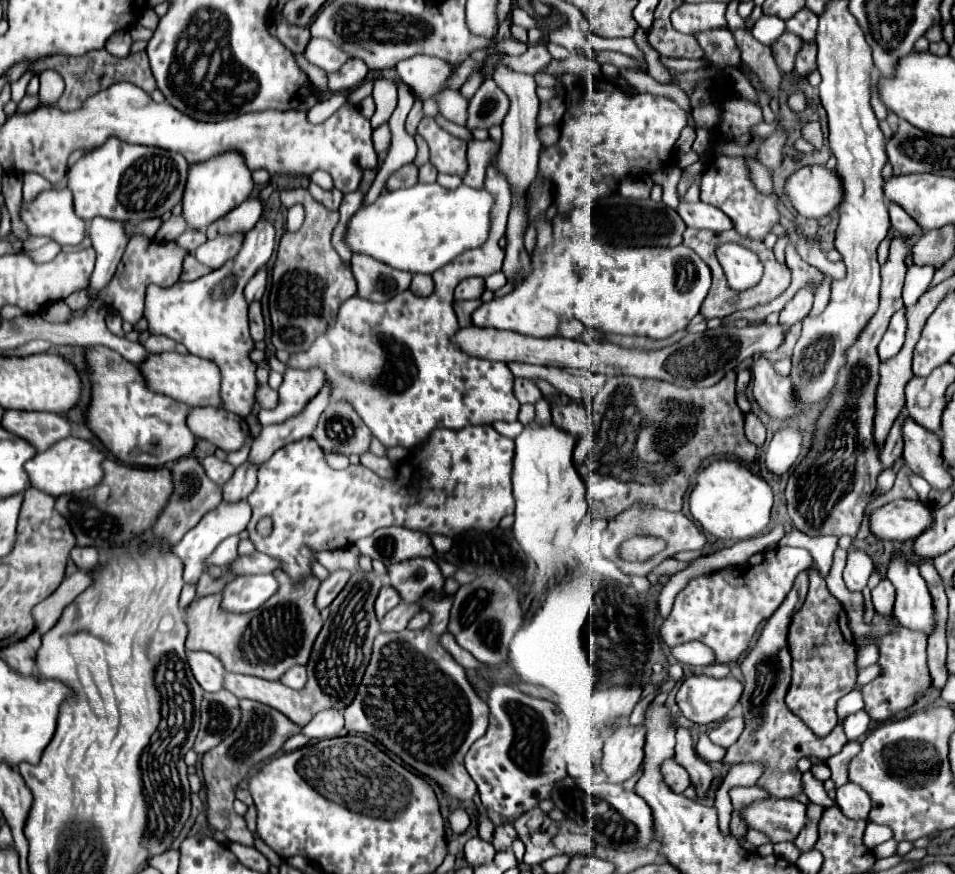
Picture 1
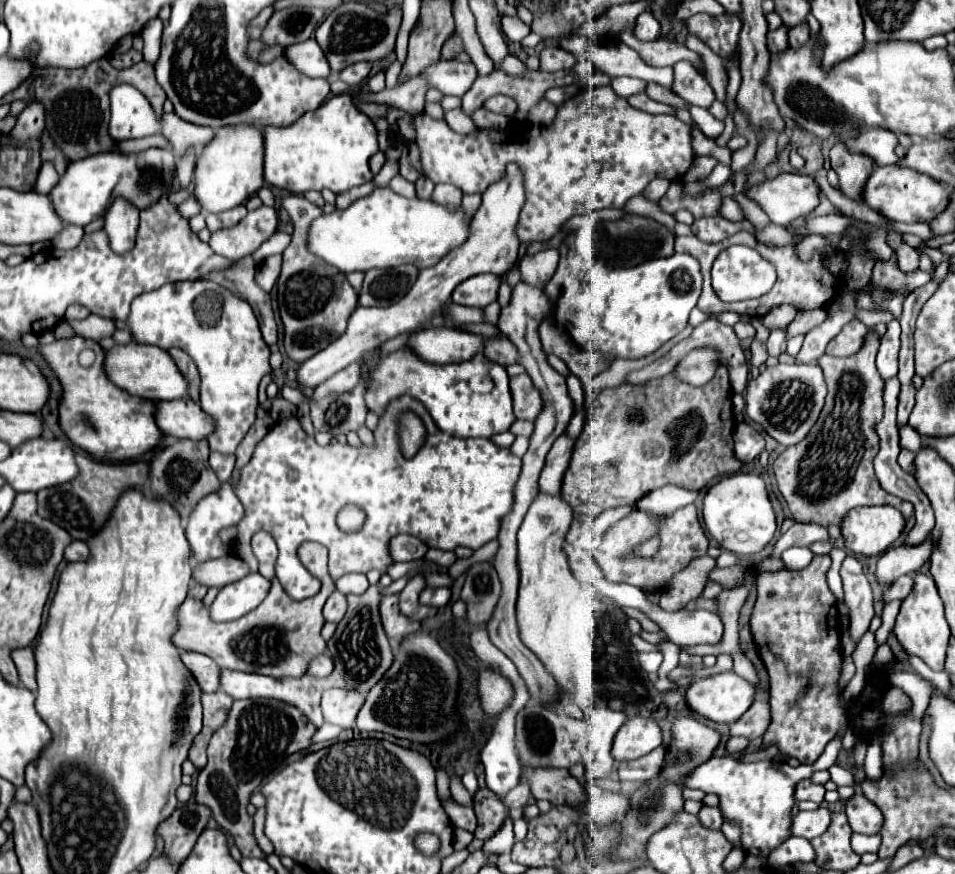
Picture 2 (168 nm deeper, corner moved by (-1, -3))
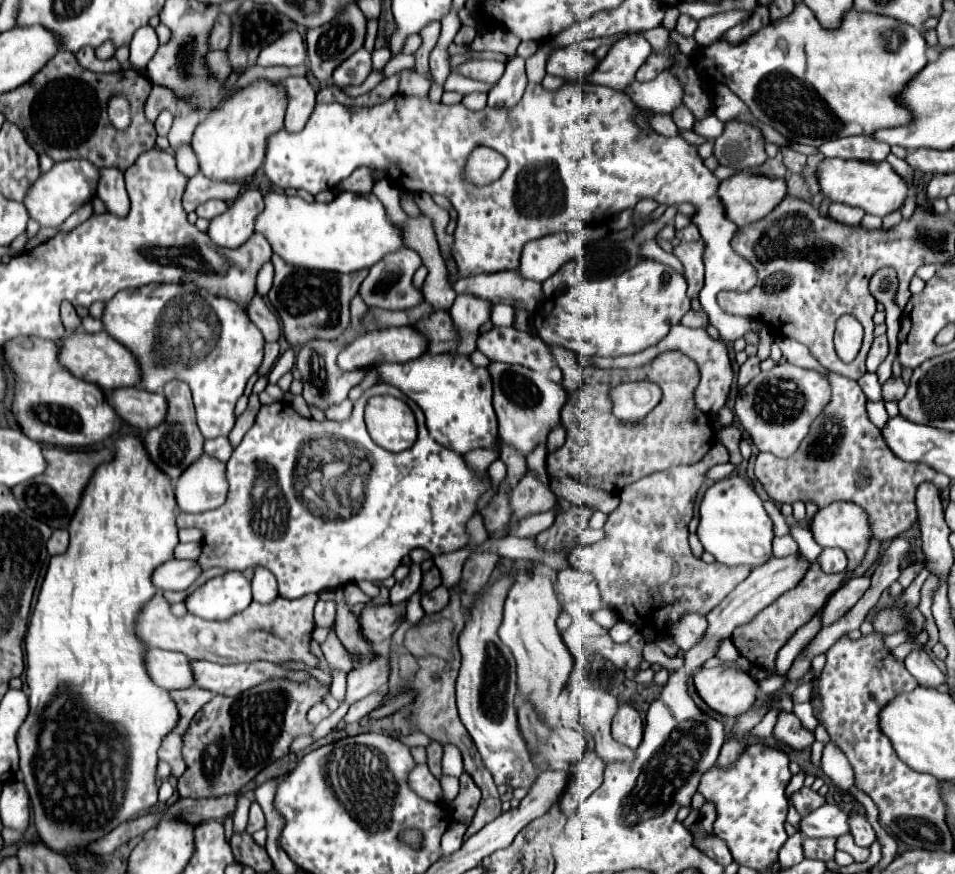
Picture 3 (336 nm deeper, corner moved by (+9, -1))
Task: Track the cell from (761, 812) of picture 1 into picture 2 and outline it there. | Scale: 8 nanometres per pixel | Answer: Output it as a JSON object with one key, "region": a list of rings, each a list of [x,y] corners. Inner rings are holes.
{"region":[[[817,807],[815,811],[799,811],[793,817],[791,833],[805,839],[813,839],[823,835],[829,823],[831,823],[831,811],[827,807]]]}

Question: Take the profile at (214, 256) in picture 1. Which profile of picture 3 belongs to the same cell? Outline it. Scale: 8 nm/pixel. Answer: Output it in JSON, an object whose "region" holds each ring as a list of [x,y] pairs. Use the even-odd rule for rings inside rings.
{"region":[[[249,189],[237,197],[237,201],[219,217],[211,219],[207,229],[209,239],[217,247],[241,247],[249,235],[255,233],[255,219],[263,209],[263,195],[257,189]]]}

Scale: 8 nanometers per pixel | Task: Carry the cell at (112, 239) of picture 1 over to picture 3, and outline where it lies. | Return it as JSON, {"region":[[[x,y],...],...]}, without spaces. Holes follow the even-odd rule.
{"region":[[[101,169],[101,181],[97,187],[97,197],[105,203],[107,213],[117,217],[127,217],[129,197],[123,183],[123,173],[119,169]]]}

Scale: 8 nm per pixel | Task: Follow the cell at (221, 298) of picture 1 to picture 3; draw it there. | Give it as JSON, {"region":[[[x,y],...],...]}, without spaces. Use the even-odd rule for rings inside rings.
{"region":[[[153,283],[137,289],[123,289],[107,305],[103,313],[105,331],[125,345],[139,361],[141,387],[147,391],[161,391],[167,381],[181,379],[189,383],[197,413],[197,425],[205,439],[227,437],[235,425],[235,405],[245,391],[245,385],[263,361],[261,331],[249,321],[243,307],[227,297],[217,297],[193,283]],[[159,345],[179,351],[181,355],[161,355]]]}

